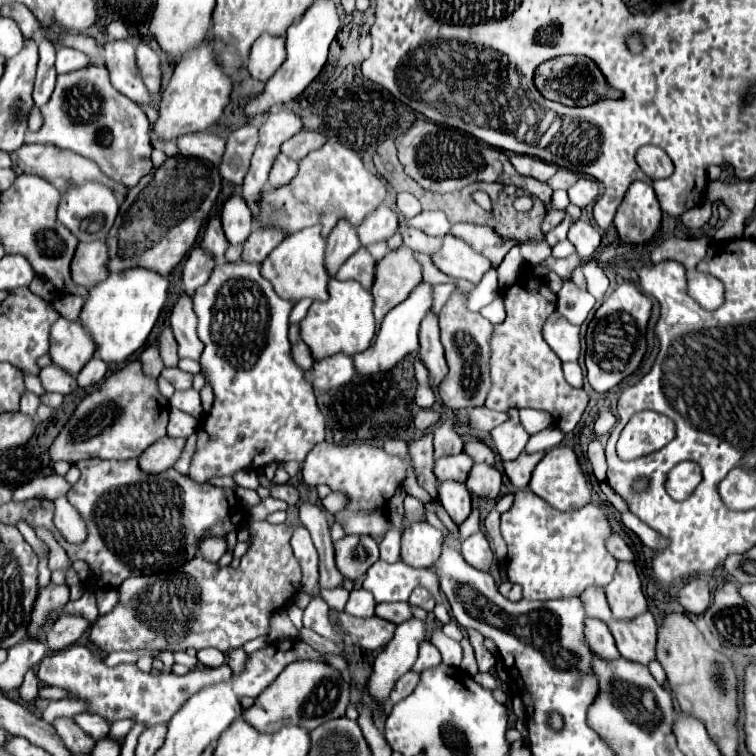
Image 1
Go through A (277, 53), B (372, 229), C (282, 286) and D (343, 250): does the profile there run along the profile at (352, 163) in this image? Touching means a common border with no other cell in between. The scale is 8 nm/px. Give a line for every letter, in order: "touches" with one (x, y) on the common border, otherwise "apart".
A: apart
B: touches (372, 211)
C: touches (309, 226)
D: touches (339, 220)

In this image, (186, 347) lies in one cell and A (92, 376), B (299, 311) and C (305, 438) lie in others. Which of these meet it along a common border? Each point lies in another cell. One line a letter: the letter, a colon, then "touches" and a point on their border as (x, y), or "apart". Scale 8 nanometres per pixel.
A: apart
B: apart
C: touches (196, 330)

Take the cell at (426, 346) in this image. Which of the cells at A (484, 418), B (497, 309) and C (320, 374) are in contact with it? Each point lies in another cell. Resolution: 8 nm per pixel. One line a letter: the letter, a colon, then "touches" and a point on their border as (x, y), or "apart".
A: apart
B: apart
C: apart

